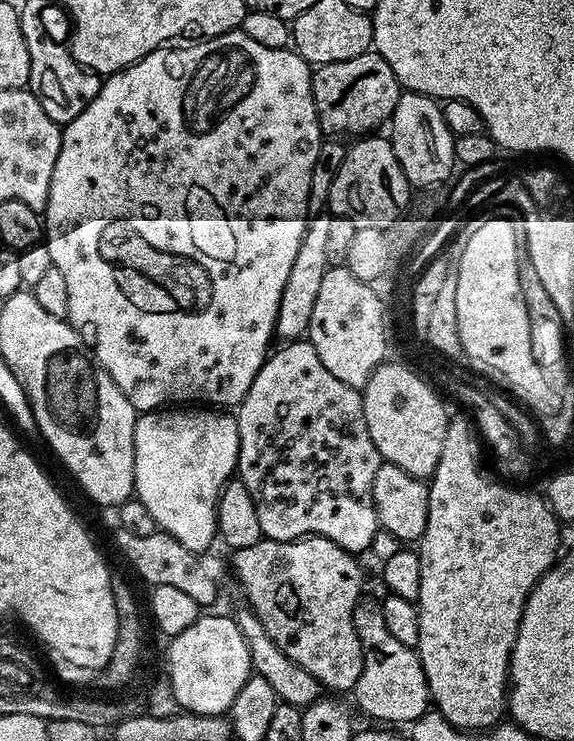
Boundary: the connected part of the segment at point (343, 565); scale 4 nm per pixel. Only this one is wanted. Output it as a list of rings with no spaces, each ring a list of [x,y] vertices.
[[[303,536],[301,540],[270,540],[262,538],[254,546],[237,548],[231,553],[236,580],[244,591],[247,607],[262,622],[266,634],[302,670],[314,674],[325,689],[351,693],[362,674],[364,659],[358,634],[354,630],[354,606],[362,595],[360,564],[355,555],[321,536]]]

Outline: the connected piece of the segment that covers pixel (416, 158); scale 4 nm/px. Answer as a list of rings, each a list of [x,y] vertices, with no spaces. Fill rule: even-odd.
[[[401,91],[398,106],[394,106],[392,111],[390,127],[394,154],[406,174],[409,185],[420,190],[443,185],[452,168],[457,167],[454,154],[456,142],[451,130],[446,126],[443,107],[433,97],[424,96],[421,92]]]

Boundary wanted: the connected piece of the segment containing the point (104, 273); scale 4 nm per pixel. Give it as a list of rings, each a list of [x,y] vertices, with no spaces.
[[[239,30],[227,32],[221,36],[200,38],[197,41],[197,44],[188,44],[185,48],[172,48],[176,46],[155,48],[153,52],[146,54],[129,68],[111,73],[101,83],[98,94],[92,99],[90,106],[86,106],[86,110],[82,110],[78,118],[63,125],[60,133],[62,146],[58,150],[58,162],[54,162],[54,178],[50,178],[48,204],[42,213],[44,240],[50,250],[52,267],[60,271],[63,280],[66,281],[66,290],[70,293],[70,310],[66,319],[73,330],[82,337],[96,363],[106,370],[106,374],[110,374],[110,378],[114,378],[118,390],[122,390],[122,394],[126,394],[128,401],[136,407],[137,413],[154,412],[165,406],[188,406],[193,402],[200,406],[239,406],[244,401],[258,370],[270,355],[268,343],[274,340],[276,319],[282,302],[282,290],[286,286],[286,278],[290,278],[290,266],[294,266],[294,258],[298,258],[298,246],[302,246],[304,230],[308,227],[310,219],[308,210],[310,173],[314,171],[314,158],[318,158],[318,150],[322,143],[320,119],[316,113],[316,103],[312,93],[313,69],[291,47],[262,46],[259,42],[254,42],[254,38],[246,38],[246,34]]]

